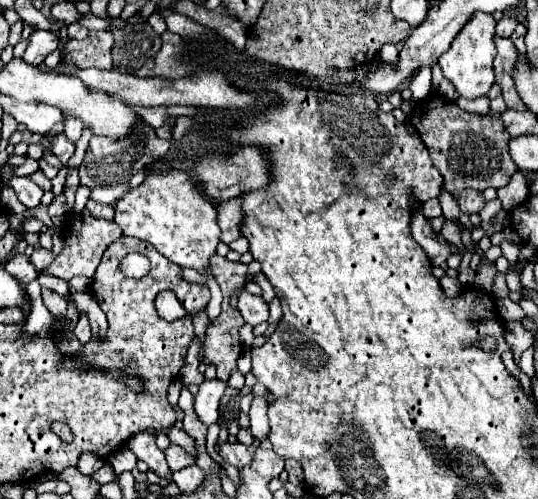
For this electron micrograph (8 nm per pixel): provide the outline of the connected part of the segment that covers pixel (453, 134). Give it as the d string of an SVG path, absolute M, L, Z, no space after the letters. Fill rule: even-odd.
M428 95L420 99L414 107L412 125L420 133L434 167L444 177L444 187L454 193L460 189L478 189L504 187L510 183L510 177L518 171L516 163L508 153L510 135L504 129L502 121L494 115L476 115L460 111L452 101L442 95Z

